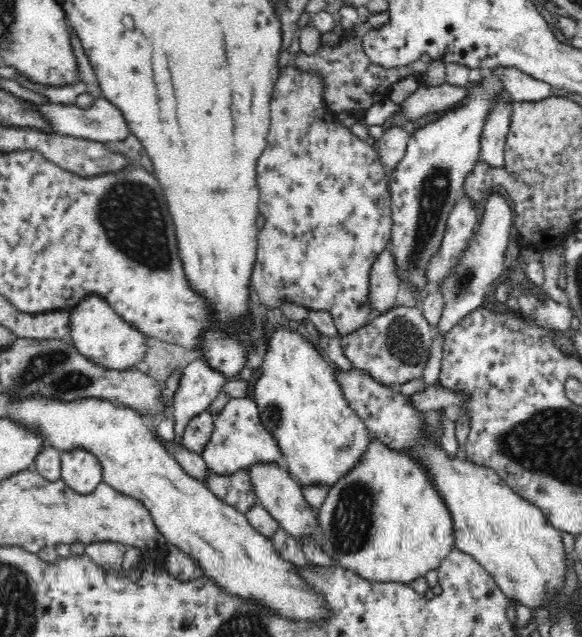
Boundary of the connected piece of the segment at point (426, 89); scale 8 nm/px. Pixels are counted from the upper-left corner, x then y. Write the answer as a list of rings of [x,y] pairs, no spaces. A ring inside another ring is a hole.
[[[422,83],[418,90],[404,98],[397,113],[404,125],[406,122],[416,122],[430,112],[441,114],[456,106],[464,97],[464,86],[452,86],[448,83],[433,86]]]

